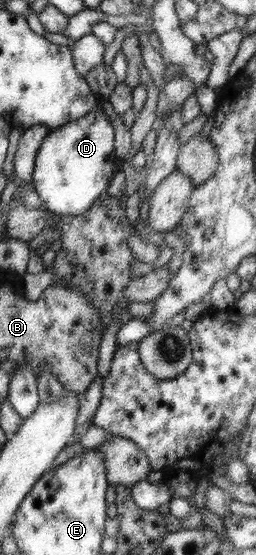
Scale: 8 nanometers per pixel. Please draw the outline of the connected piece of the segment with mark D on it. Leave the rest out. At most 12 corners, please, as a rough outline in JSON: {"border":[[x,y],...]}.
{"border":[[96,106],[50,131],[31,184],[50,214],[77,216],[118,172]]}

